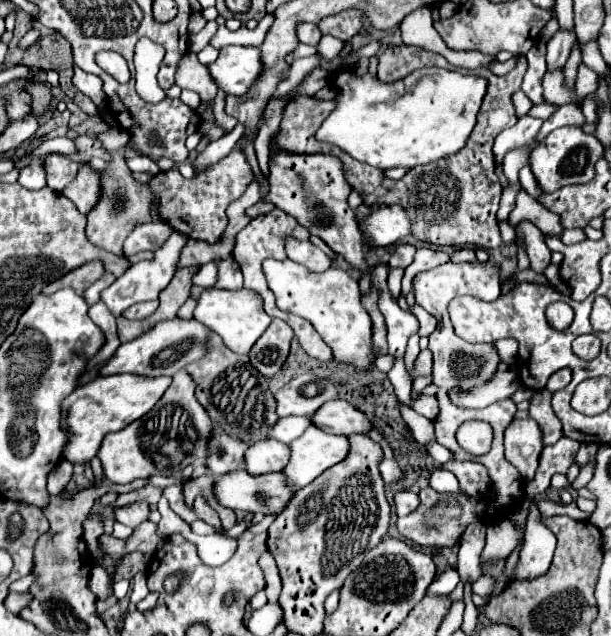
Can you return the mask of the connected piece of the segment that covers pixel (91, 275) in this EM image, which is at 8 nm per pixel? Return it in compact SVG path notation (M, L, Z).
M93 261L93 263L81 265L81 267L73 269L73 273L67 273L65 277L61 277L61 279L49 283L49 285L43 289L43 293L45 293L45 295L51 295L51 293L55 293L55 291L59 291L59 289L63 289L63 287L71 287L71 289L75 289L77 293L83 293L83 291L87 291L87 289L103 275L103 271L105 271L105 269L103 269L103 265L101 265L101 261Z

